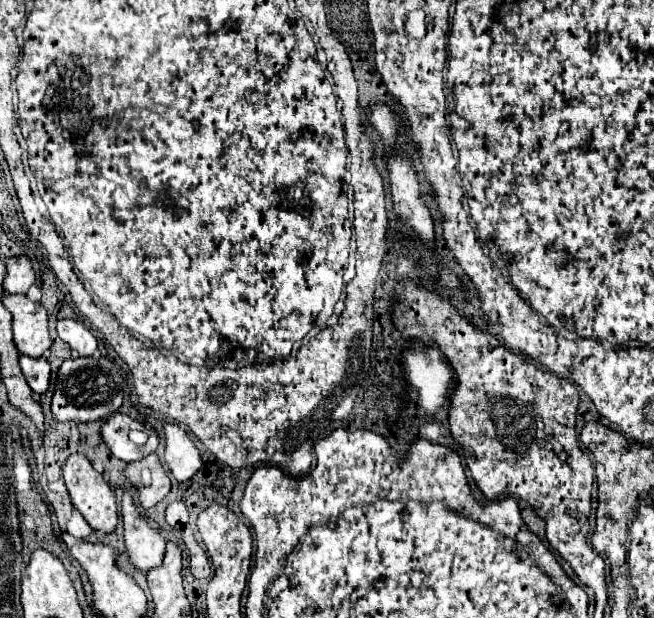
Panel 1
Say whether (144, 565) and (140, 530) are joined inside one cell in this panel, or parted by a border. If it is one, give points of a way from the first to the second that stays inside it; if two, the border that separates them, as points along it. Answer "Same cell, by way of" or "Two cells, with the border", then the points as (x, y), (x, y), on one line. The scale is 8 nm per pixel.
Same cell, by way of (142, 548)

